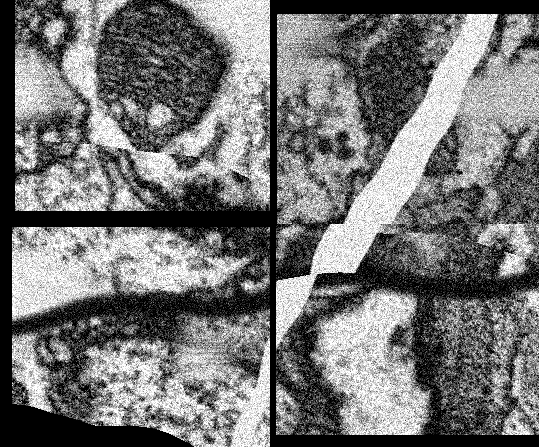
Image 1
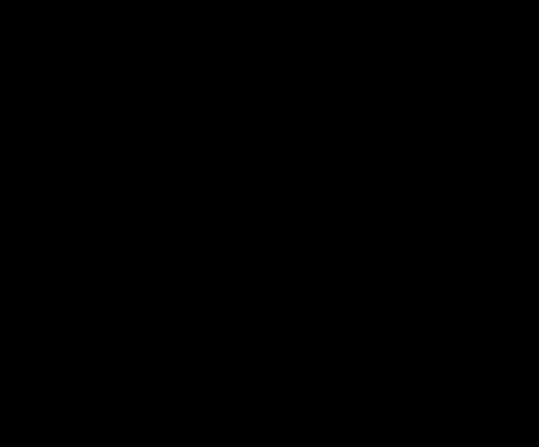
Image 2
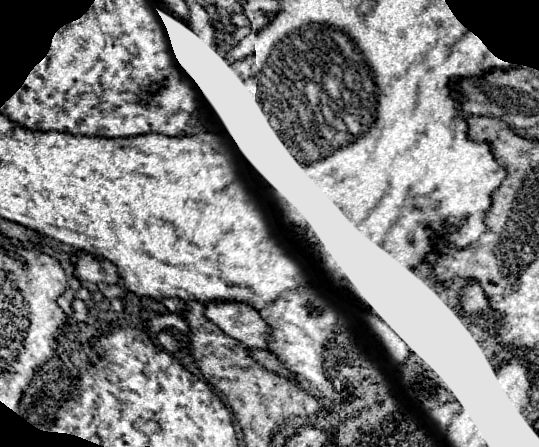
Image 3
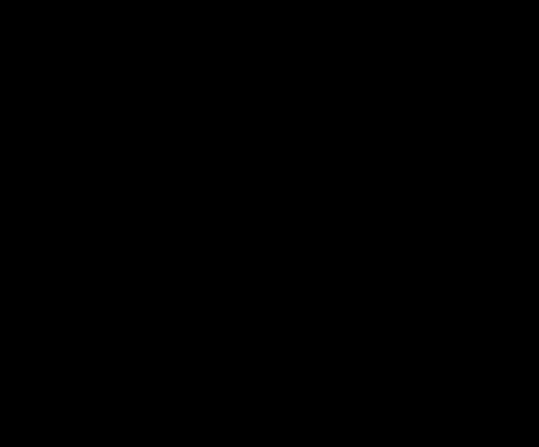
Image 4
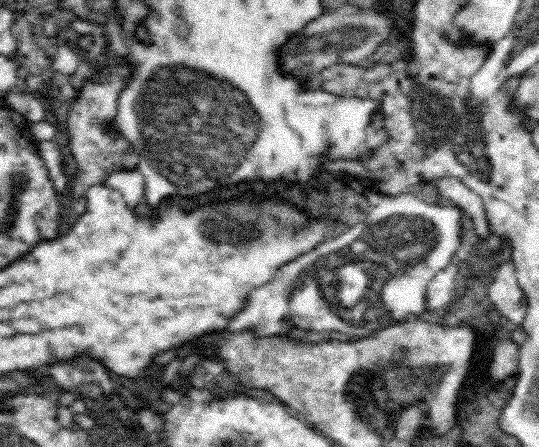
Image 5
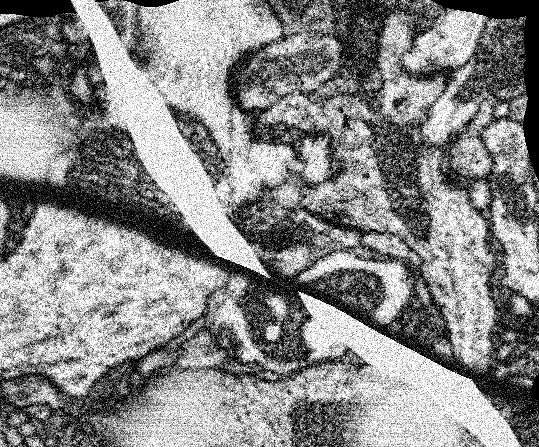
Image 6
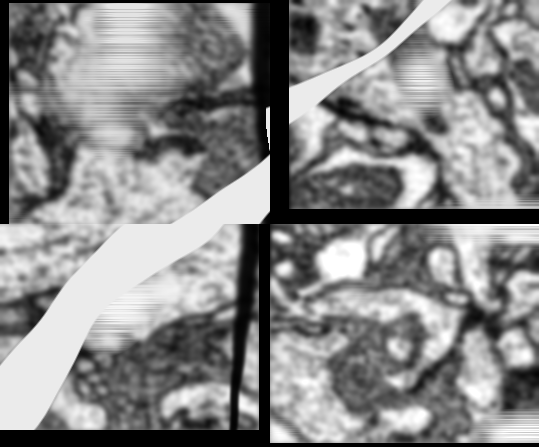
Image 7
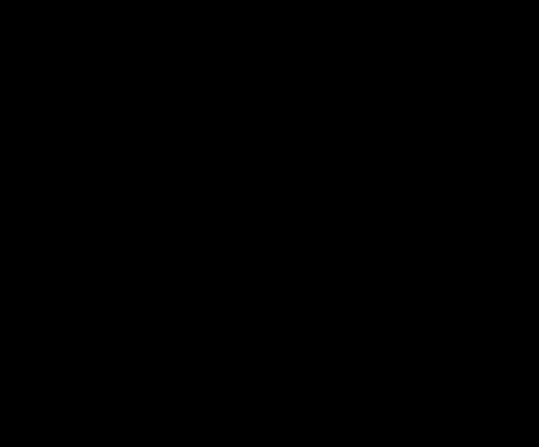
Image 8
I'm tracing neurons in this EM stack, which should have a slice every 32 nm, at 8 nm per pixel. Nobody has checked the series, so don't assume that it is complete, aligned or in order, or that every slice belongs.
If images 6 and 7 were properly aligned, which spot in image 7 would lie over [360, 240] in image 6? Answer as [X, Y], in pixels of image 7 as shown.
[372, 133]

